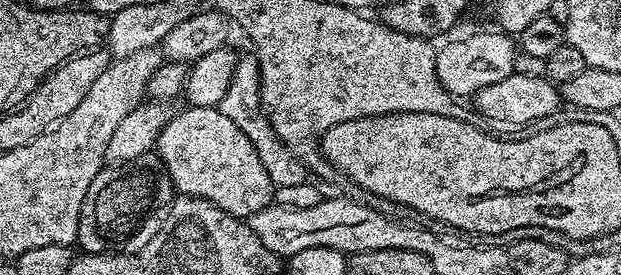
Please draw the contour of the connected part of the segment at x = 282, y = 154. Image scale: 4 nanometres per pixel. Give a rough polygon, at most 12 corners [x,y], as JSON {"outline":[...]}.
{"outline":[[242,54],[219,104],[247,135],[274,188],[303,181],[301,160],[261,108],[257,56]]}

